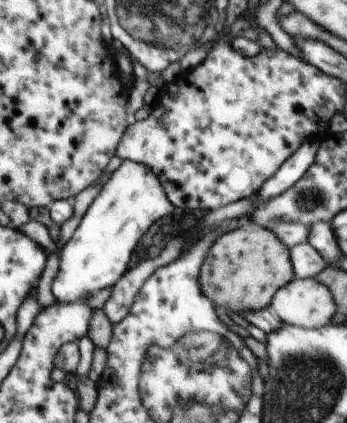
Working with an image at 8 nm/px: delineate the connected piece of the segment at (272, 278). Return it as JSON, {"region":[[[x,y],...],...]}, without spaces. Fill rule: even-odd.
{"region":[[[253,221],[241,228],[222,234],[210,247],[200,269],[202,294],[217,307],[231,312],[259,311],[270,306],[275,292],[294,278],[289,248],[285,247],[266,227]]]}

